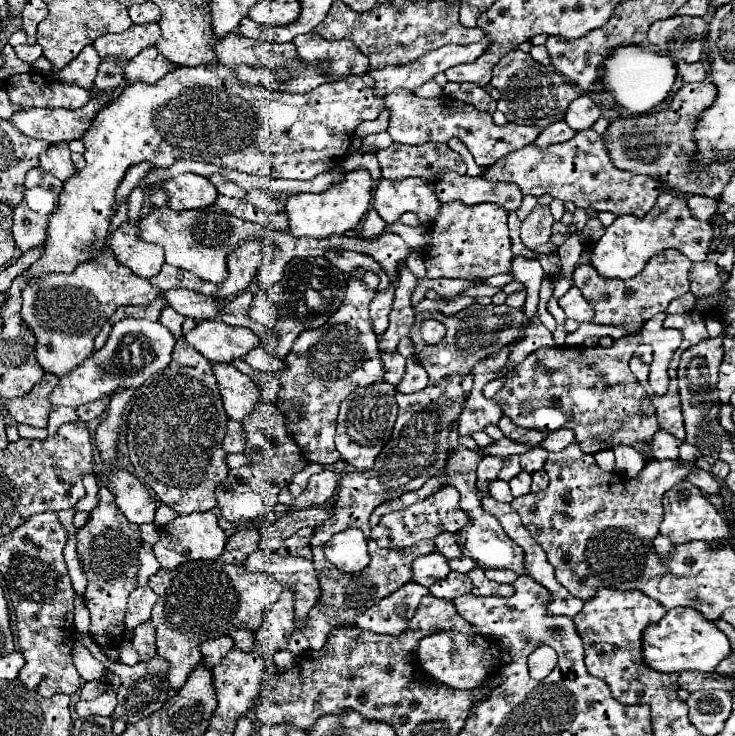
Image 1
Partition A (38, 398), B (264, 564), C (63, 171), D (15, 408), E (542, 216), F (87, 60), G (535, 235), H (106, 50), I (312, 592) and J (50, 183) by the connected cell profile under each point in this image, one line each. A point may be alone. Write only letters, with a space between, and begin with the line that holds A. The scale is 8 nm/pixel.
A D
B I
C
E G
F
H
J

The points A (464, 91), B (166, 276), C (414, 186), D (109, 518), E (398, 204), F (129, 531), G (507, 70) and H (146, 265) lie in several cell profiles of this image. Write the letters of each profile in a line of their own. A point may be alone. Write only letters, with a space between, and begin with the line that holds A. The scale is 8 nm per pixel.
A
B
C E
D F
G
H

